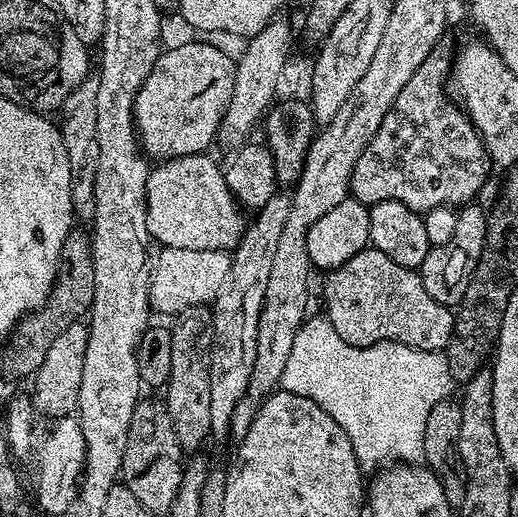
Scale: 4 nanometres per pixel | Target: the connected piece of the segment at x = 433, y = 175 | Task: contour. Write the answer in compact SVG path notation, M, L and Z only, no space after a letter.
M444 48L432 50L430 56L423 61L421 68L409 76L409 84L401 88L391 111L381 120L381 128L369 140L365 152L357 160L351 177L350 197L364 204L374 204L381 200L397 200L411 210L426 212L435 206L462 207L472 200L478 199L479 189L488 180L493 170L491 155L487 153L487 145L471 123L471 117L462 105L447 99L443 85L448 85L449 75L453 70L453 54Z

